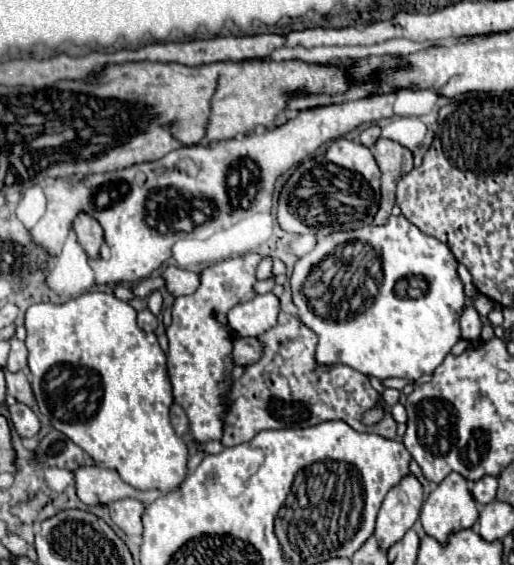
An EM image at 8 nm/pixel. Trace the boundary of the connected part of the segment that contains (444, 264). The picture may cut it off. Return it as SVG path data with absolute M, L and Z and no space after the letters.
M392 215L384 227L368 225L360 231L322 237L316 249L296 263L290 277L300 319L318 335L318 363L344 363L380 381L388 377L418 381L422 375L432 375L460 339L458 319L466 295L456 267L452 251L438 239L424 235L404 215Z

